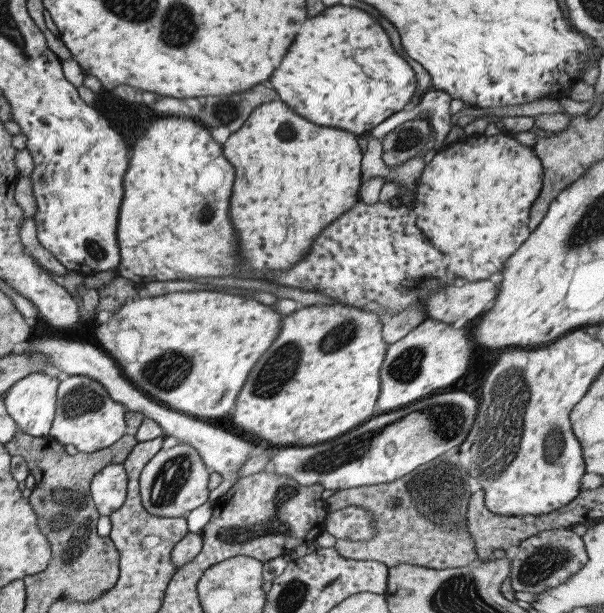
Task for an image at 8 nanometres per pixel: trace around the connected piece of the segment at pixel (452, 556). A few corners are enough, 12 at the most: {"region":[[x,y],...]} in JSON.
{"region":[[454,450],[390,483],[334,492],[372,515],[344,558],[438,570],[473,557]]}

